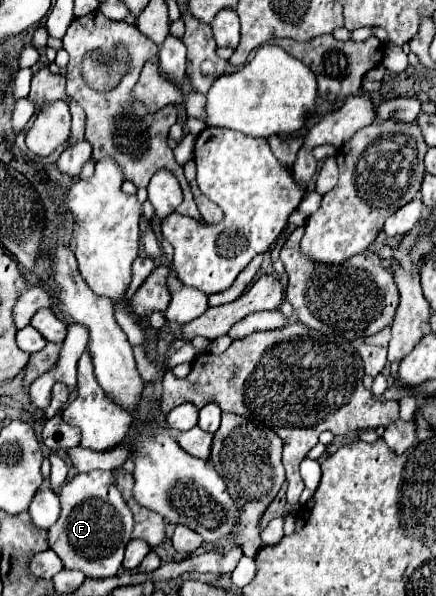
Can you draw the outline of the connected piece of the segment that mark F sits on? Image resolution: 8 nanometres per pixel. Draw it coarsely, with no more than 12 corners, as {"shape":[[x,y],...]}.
{"shape":[[116,471],[60,489],[50,549],[66,569],[120,571],[132,513]]}

